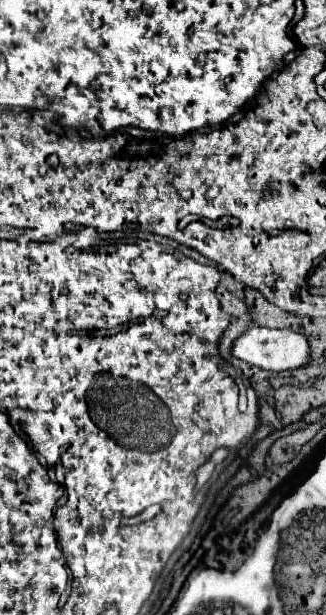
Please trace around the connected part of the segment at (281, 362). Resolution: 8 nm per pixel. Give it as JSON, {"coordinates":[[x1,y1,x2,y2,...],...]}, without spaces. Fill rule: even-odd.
{"coordinates":[[252,326,234,342,232,352,236,358,240,358,248,364,254,364,258,368,270,370,270,372,296,370,296,368,304,368,310,364,310,346,308,346,306,336,292,332,292,330,274,330,274,328]]}

